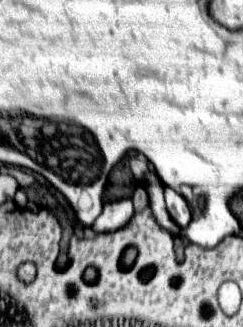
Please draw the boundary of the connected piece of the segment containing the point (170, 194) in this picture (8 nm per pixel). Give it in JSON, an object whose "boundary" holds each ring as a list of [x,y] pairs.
{"boundary":[[[165,187],[165,203],[167,203],[167,211],[171,213],[171,217],[177,225],[185,227],[191,221],[191,207],[177,191]]]}

